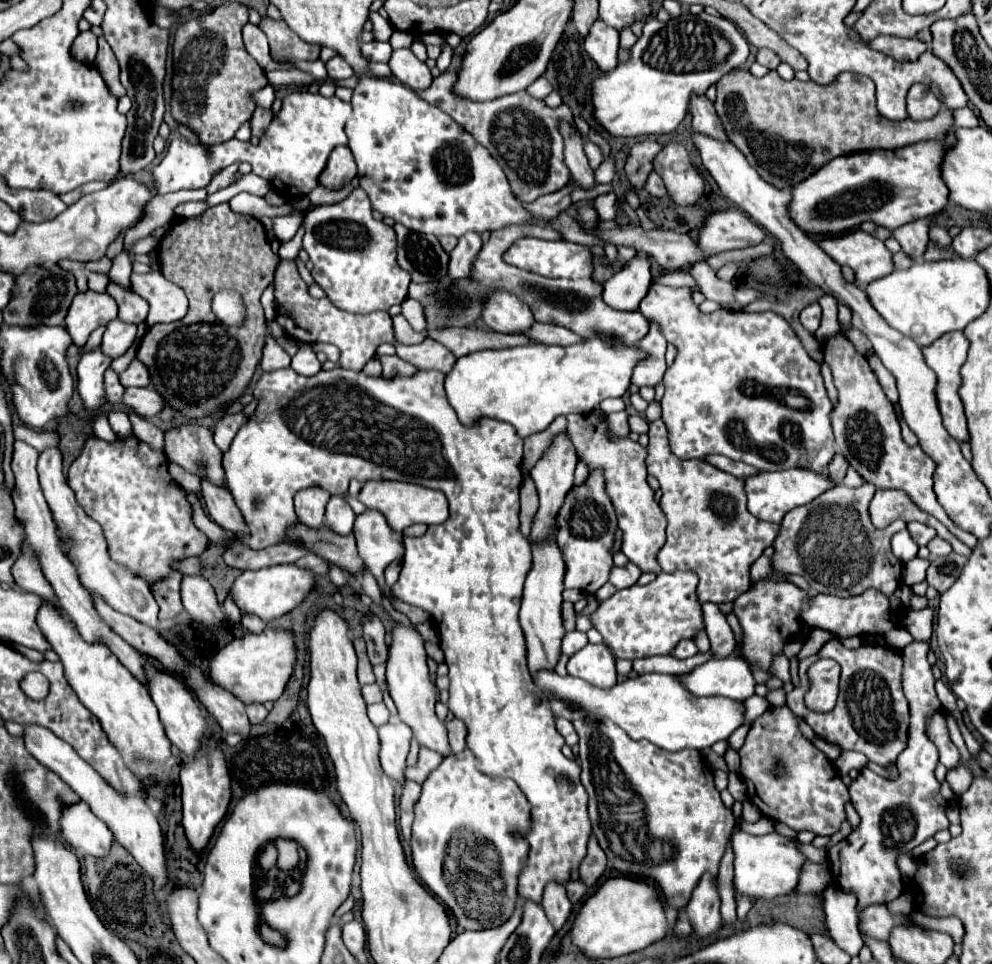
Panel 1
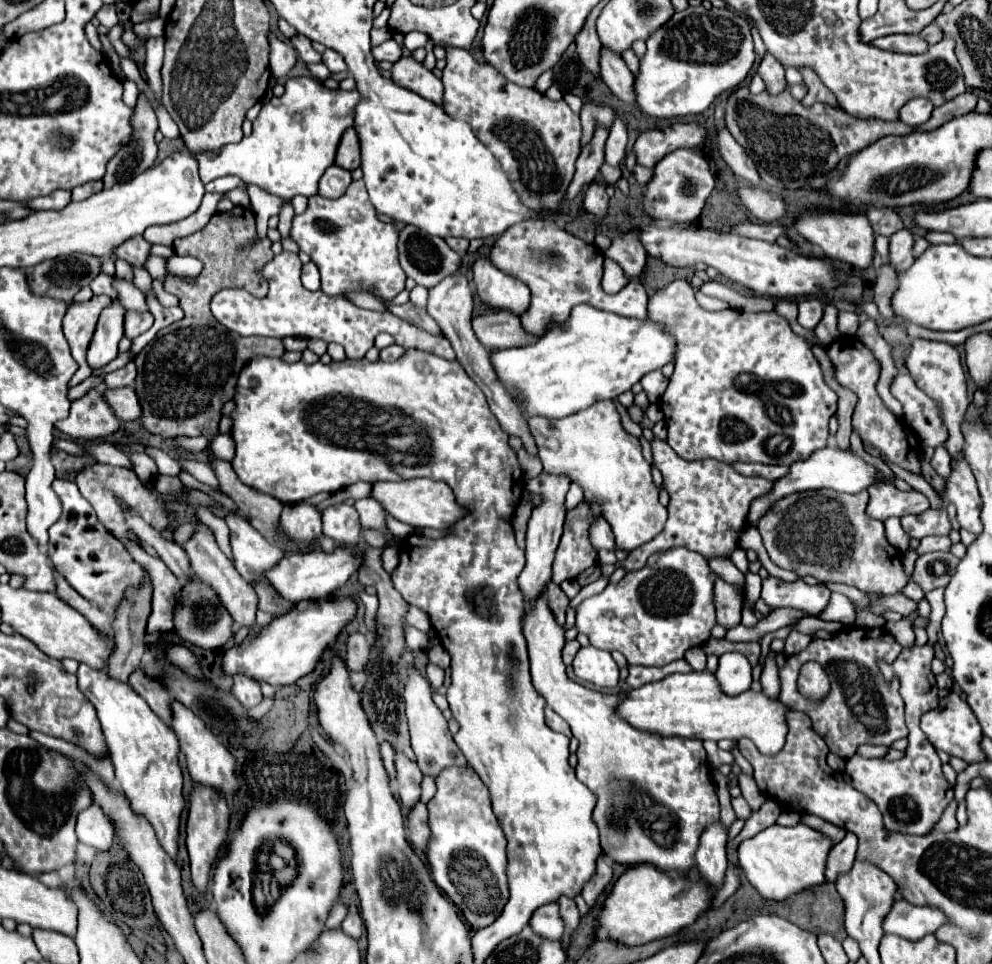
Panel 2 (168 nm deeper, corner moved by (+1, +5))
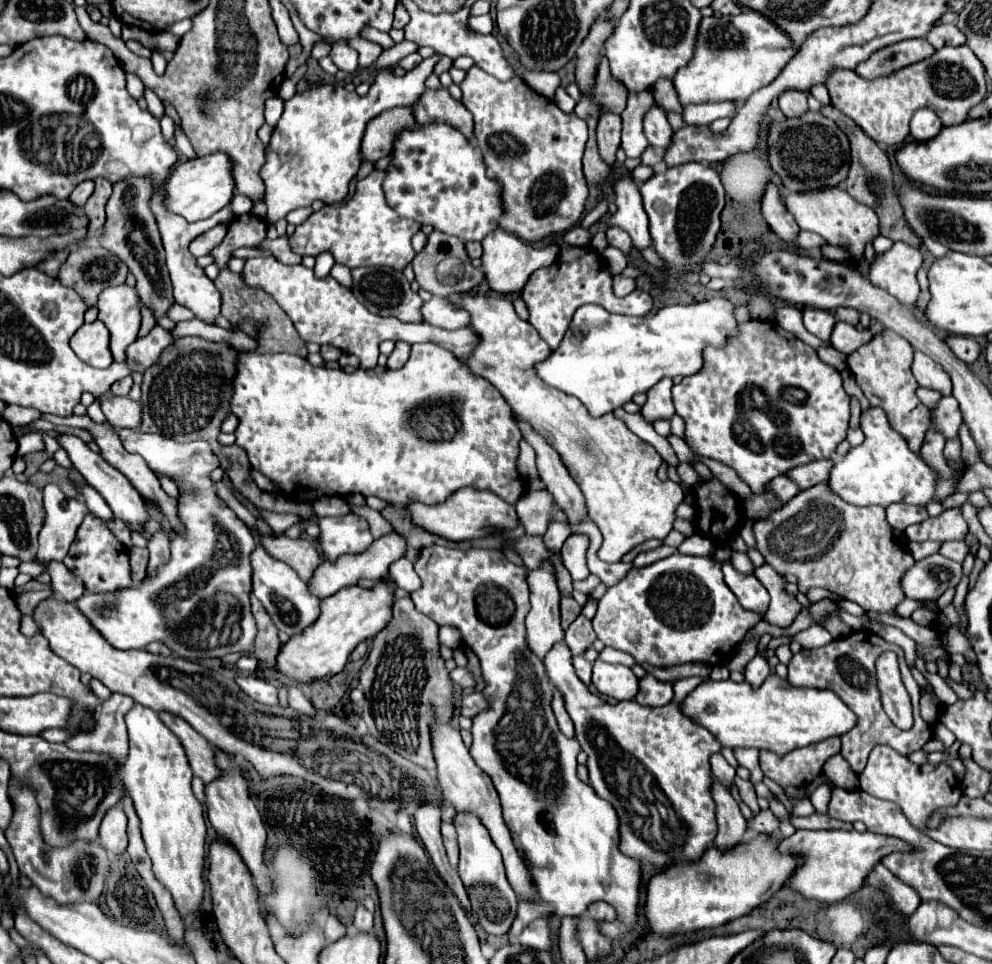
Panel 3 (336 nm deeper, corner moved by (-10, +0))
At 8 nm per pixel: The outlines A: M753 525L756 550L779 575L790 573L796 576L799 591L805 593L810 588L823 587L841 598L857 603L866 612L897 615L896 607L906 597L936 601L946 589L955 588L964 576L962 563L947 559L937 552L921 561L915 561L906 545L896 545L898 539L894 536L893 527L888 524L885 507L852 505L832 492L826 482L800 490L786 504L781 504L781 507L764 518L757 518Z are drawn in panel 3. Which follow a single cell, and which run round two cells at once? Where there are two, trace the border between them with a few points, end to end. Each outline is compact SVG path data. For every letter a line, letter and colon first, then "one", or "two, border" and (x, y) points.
A: two, border (915, 561), (903, 575), (900, 582), (901, 589), (906, 596)

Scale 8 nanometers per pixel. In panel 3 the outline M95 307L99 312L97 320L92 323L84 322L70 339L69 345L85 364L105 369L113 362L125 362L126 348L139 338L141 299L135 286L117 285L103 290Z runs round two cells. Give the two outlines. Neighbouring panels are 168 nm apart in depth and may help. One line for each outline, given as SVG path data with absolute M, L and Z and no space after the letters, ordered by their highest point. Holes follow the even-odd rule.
M128 284L108 287L98 296L95 306L98 309L97 320L102 321L109 332L109 348L113 362L125 362L126 348L139 338L141 328L141 299L135 286Z
M102 321L83 323L69 341L74 353L85 364L105 369L113 363L109 348L109 332Z

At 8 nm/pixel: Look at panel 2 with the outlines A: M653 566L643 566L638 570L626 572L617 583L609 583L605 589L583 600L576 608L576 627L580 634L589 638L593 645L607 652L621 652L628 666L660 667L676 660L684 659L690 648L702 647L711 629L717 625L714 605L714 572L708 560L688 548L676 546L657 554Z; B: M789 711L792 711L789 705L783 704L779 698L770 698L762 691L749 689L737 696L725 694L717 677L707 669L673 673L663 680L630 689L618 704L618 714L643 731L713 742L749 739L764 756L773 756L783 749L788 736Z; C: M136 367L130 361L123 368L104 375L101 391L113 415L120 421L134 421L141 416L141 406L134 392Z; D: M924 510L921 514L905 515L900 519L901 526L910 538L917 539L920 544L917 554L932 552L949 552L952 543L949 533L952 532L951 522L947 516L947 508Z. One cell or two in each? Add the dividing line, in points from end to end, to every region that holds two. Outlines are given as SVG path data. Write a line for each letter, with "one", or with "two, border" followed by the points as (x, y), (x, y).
A: one
B: one
C: two, border (103, 386), (110, 388), (122, 387), (124, 385), (132, 386)
D: two, border (948, 536), (931, 534), (926, 535), (920, 541)

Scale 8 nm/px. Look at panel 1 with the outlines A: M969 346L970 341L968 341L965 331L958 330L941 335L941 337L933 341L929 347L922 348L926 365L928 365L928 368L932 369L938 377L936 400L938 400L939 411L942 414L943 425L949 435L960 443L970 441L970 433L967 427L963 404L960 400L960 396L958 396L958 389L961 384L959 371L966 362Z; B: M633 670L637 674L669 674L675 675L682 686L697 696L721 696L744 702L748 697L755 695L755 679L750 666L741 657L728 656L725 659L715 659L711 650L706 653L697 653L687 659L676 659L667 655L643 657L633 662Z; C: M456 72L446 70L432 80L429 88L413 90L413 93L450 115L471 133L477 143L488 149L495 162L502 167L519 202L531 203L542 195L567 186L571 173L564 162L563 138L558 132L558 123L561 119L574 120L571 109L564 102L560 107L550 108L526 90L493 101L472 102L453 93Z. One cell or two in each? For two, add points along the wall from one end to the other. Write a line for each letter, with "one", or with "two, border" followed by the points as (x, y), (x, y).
A: one
B: two, border (712, 658), (710, 657), (697, 664), (687, 672), (674, 674)
C: one

